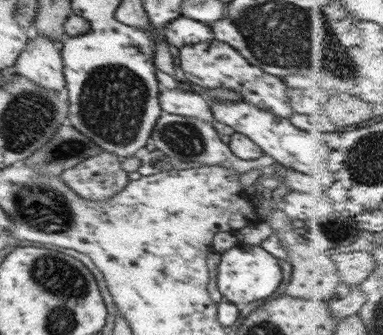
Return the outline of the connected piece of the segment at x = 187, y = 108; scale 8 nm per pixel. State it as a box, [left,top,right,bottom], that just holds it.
[159,86,214,121]

